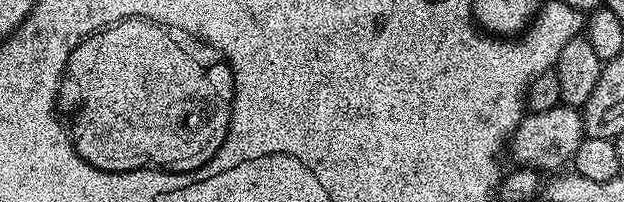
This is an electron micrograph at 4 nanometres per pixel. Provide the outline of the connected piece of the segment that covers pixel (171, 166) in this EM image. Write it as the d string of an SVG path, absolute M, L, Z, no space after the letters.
M128 18L113 26L108 26L106 30L98 30L96 34L89 35L77 45L75 52L71 52L65 65L65 74L61 77L59 110L67 119L74 148L79 152L79 156L83 156L83 160L87 160L87 164L107 172L151 169L168 170L170 174L186 174L207 164L207 160L211 160L215 152L219 152L229 131L229 121L233 111L233 73L222 54L218 56L217 62L211 62L211 66L207 66L207 72L205 72L201 62L195 62L189 56L191 36L192 33L183 32L183 28L164 26L161 22L152 22L146 18Z

